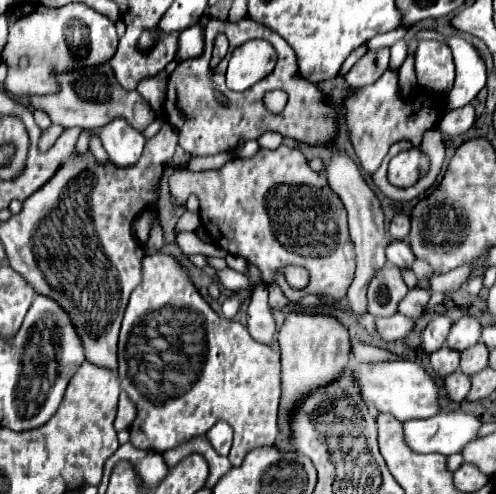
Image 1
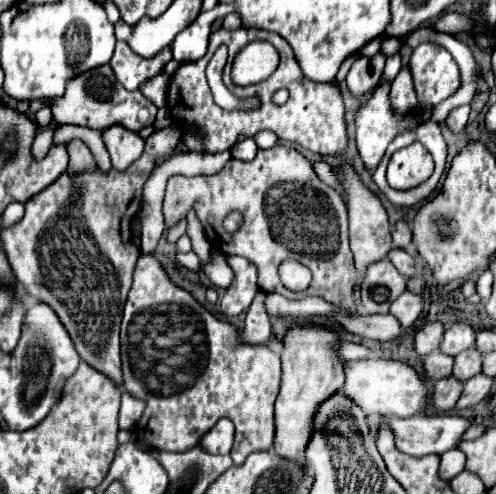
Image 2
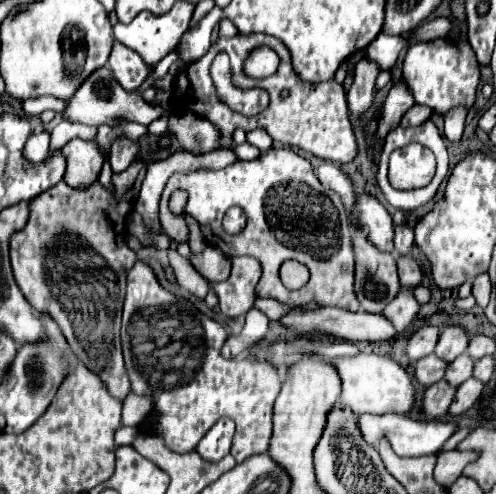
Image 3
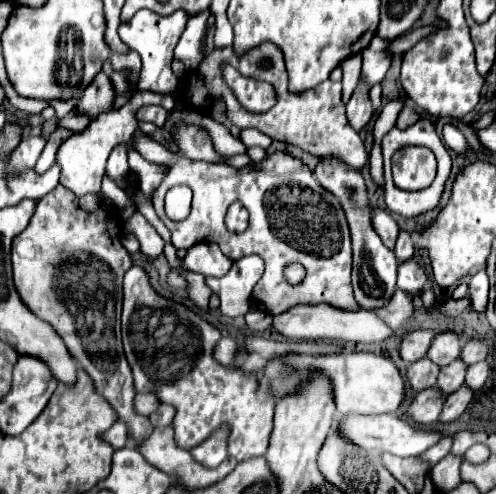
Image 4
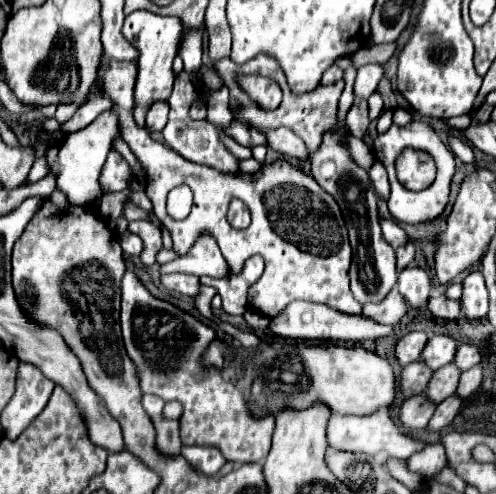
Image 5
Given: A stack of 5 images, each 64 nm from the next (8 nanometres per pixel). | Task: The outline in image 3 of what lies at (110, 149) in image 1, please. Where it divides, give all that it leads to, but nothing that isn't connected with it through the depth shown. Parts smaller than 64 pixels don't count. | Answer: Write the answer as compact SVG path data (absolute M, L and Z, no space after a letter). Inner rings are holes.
M120 138L112 144L112 150L110 150L110 166L112 166L112 172L122 172L126 170L132 160L136 158L138 154L138 146L136 142L128 140L128 138Z

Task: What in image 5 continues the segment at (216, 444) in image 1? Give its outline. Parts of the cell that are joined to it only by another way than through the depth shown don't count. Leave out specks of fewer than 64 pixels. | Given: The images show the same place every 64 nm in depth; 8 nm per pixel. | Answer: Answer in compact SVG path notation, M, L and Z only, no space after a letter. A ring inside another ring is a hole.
M182 446L182 456L196 468L196 470L200 470L202 474L206 474L206 476L214 476L222 466L224 466L224 456L220 456L220 450L216 450L216 448L208 448L208 446L204 446L204 448L200 448L200 446L192 446L192 448L188 448L188 446Z

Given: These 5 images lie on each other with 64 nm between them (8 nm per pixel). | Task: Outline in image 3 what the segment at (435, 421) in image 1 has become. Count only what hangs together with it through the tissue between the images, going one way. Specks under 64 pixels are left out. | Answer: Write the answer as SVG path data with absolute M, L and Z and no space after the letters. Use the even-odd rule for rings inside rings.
M364 414L364 416L358 416L358 428L360 428L360 436L364 436L364 442L368 446L376 448L378 442L386 438L398 456L436 454L440 446L456 432L456 426L452 422L434 422L434 420L424 422L424 420L414 420L402 414L382 414L382 416Z

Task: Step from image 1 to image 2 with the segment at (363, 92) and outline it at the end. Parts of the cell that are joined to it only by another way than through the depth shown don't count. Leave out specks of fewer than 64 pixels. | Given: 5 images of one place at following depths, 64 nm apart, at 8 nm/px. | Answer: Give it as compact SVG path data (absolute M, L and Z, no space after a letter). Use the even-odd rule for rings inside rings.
M380 84L372 96L368 98L368 102L364 106L360 106L358 110L358 116L356 116L356 144L358 144L358 152L360 152L360 158L362 162L366 164L368 170L374 170L378 166L378 162L382 160L388 144L394 140L394 136L398 132L404 132L404 130L416 130L418 126L418 120L416 116L402 116L402 114L396 114L390 106L390 98L388 98L388 92L390 92L390 84Z

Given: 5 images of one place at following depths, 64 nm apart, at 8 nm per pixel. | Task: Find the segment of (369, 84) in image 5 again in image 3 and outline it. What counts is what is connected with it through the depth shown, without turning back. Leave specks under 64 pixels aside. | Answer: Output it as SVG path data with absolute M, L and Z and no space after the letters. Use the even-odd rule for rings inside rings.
M380 32L380 36L376 36L376 40L372 40L372 44L366 48L366 60L374 62L378 66L378 72L390 70L398 52L406 46L404 38L406 36L388 36Z

